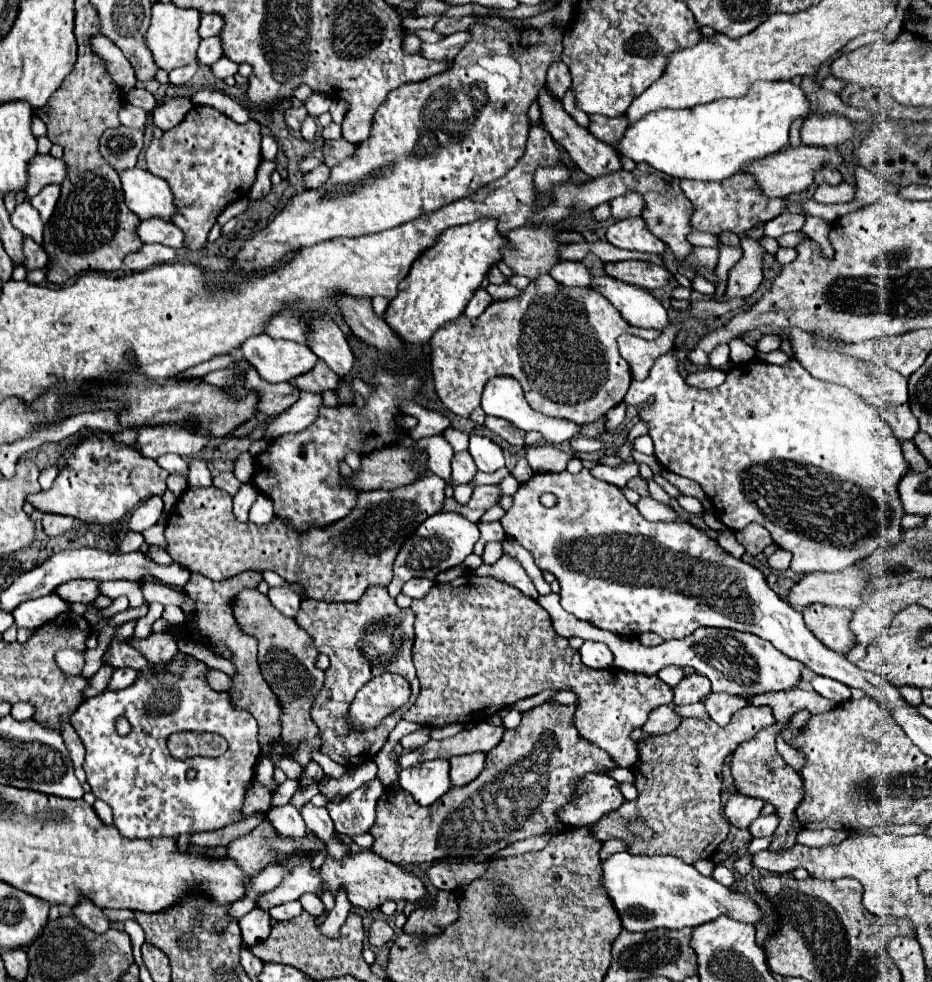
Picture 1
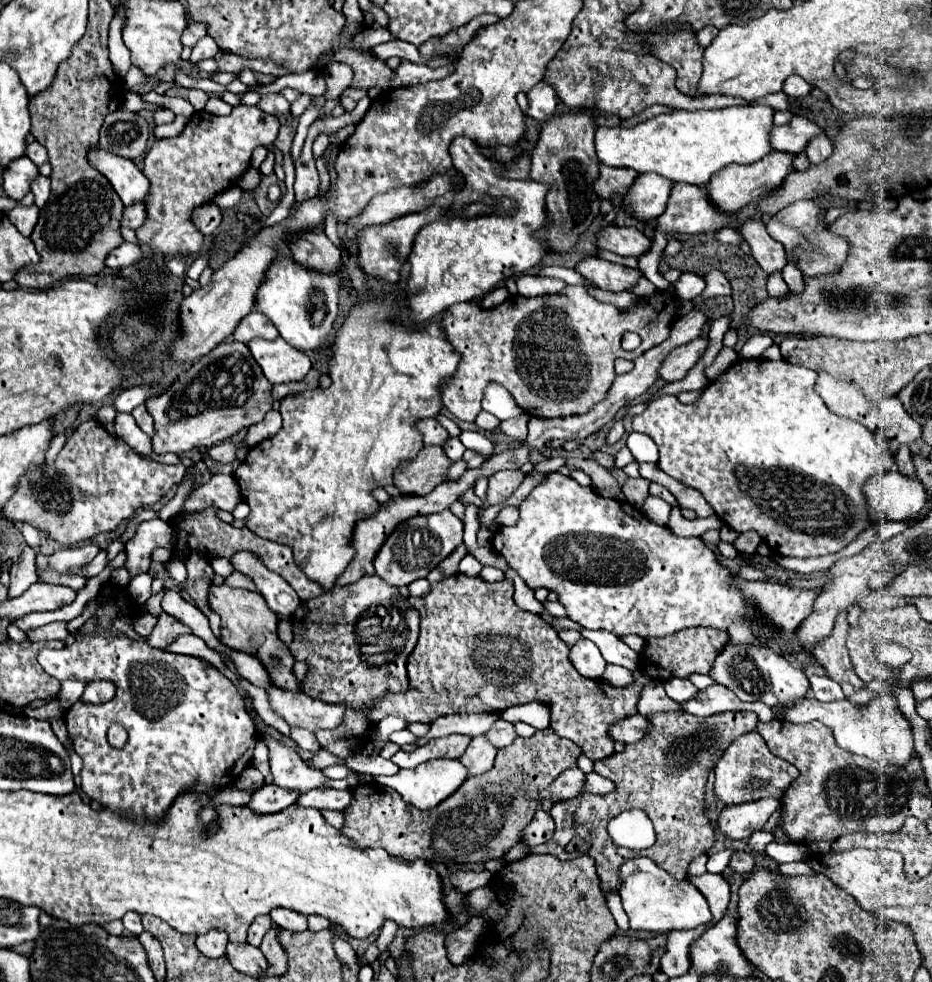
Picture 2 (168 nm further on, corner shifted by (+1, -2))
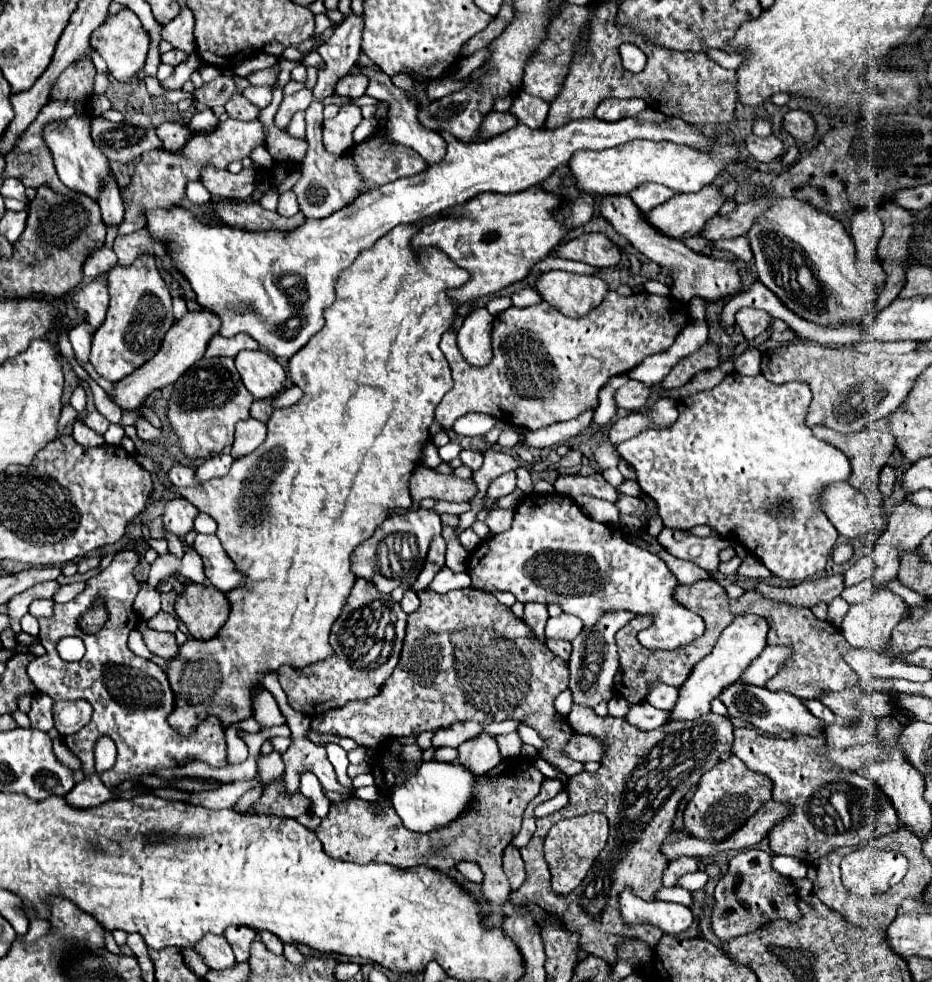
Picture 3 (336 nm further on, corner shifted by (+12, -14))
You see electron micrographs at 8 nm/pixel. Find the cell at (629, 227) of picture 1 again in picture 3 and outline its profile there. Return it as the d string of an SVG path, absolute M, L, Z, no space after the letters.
M582 233L580 237L560 245L556 255L570 261L580 261L592 267L612 267L620 263L620 249L602 233Z

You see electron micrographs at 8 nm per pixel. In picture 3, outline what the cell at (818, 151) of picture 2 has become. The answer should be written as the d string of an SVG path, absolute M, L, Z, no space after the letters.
M794 109L794 111L788 111L786 113L786 117L784 117L784 129L792 135L792 137L796 137L796 139L800 139L800 141L804 141L804 143L808 143L808 141L812 141L812 137L814 137L814 119L806 113L806 111L802 111L802 109Z

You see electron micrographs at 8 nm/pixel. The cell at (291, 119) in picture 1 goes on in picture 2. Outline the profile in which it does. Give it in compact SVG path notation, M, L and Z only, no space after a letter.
M265 95L259 101L259 109L263 109L269 115L275 117L289 117L291 115L291 105L287 103L287 99L283 95Z

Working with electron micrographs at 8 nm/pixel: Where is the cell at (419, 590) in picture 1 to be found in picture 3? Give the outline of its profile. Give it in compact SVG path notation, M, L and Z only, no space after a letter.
M406 591L404 597L402 597L402 601L400 601L400 605L402 605L402 609L404 609L406 613L414 613L414 611L418 609L420 601L418 601L418 597L416 597L414 591Z

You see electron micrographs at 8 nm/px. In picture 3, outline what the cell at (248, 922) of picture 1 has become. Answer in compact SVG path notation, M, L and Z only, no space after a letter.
M228 927L228 931L224 931L224 937L228 939L236 963L242 963L248 959L248 951L250 951L250 943L256 937L256 931L248 929L248 927Z

